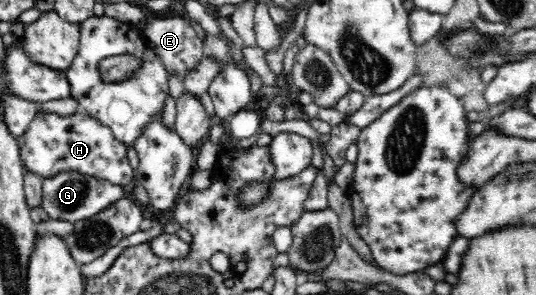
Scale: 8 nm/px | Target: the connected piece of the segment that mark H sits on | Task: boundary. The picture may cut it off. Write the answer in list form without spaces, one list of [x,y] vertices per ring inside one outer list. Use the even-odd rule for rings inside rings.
[[[83,111],[72,116],[37,114],[17,141],[23,165],[40,178],[52,178],[60,173],[80,173],[120,186],[135,181],[125,144],[114,136],[112,129]]]

